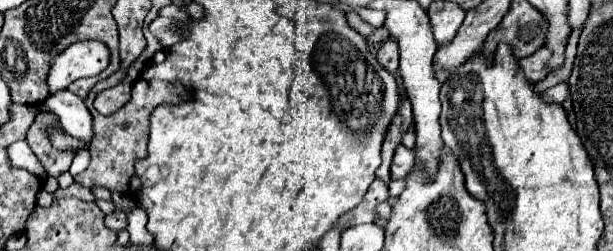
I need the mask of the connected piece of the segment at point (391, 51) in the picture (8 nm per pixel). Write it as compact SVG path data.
M387 40L377 52L377 60L385 70L395 74L399 70L399 46L393 40Z

